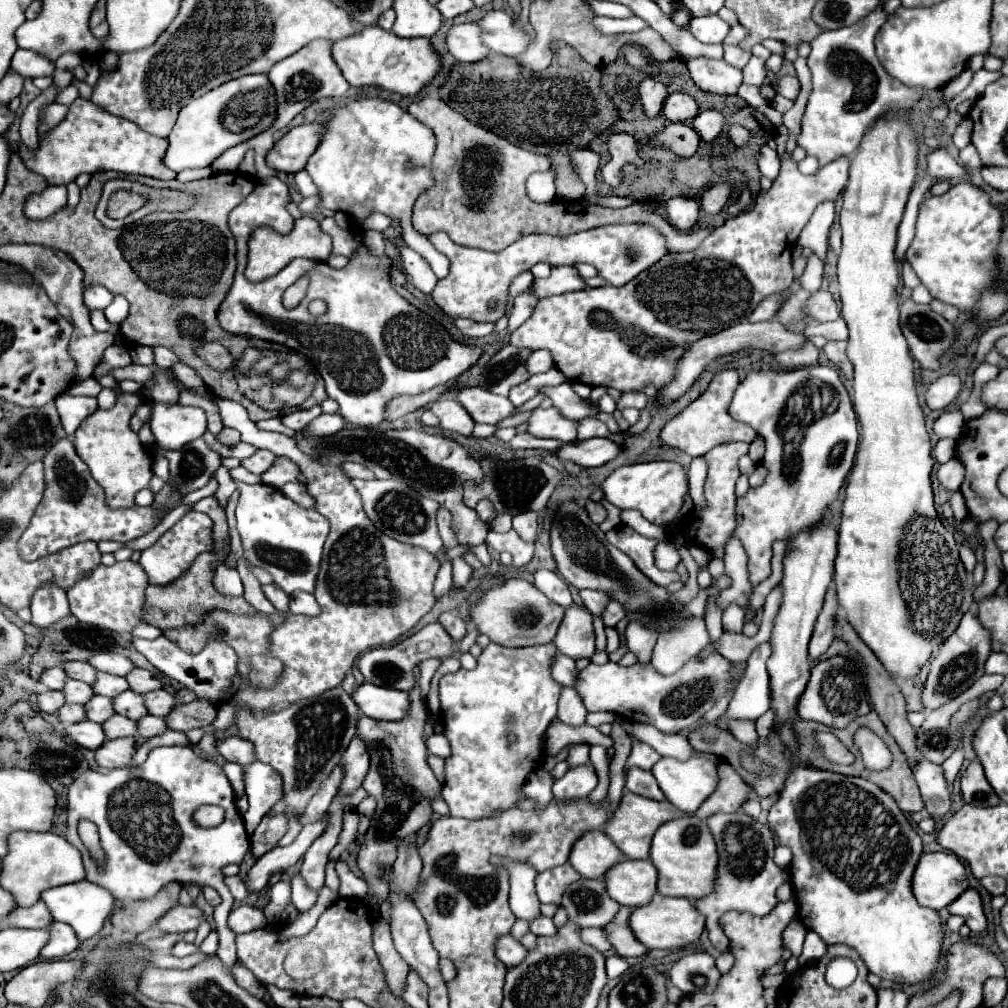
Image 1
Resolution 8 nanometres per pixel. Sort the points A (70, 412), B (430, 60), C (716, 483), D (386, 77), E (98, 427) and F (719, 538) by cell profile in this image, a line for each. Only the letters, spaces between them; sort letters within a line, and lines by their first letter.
A
B D
C F
E

